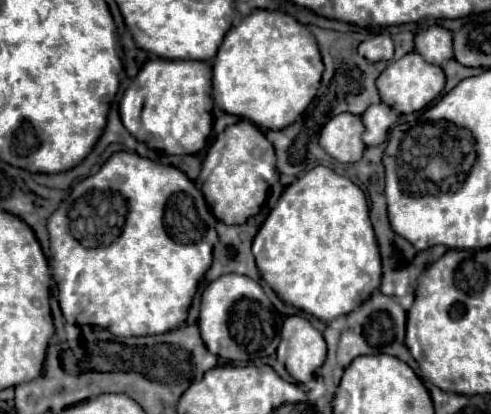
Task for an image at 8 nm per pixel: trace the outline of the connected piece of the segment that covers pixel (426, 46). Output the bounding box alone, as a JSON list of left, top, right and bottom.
[416,26,452,64]

